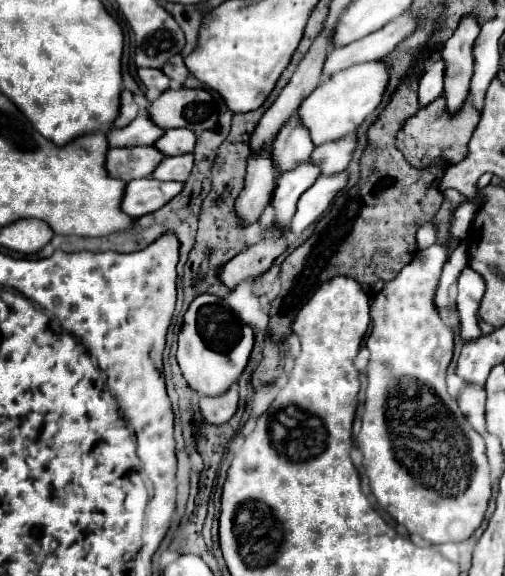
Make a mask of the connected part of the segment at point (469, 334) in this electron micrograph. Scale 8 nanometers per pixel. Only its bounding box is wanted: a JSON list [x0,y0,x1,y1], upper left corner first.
[457,267,485,341]

